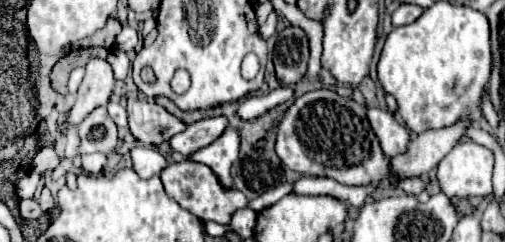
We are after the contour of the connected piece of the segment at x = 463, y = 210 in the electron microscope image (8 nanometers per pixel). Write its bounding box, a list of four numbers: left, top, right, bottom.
[450,196,476,218]

